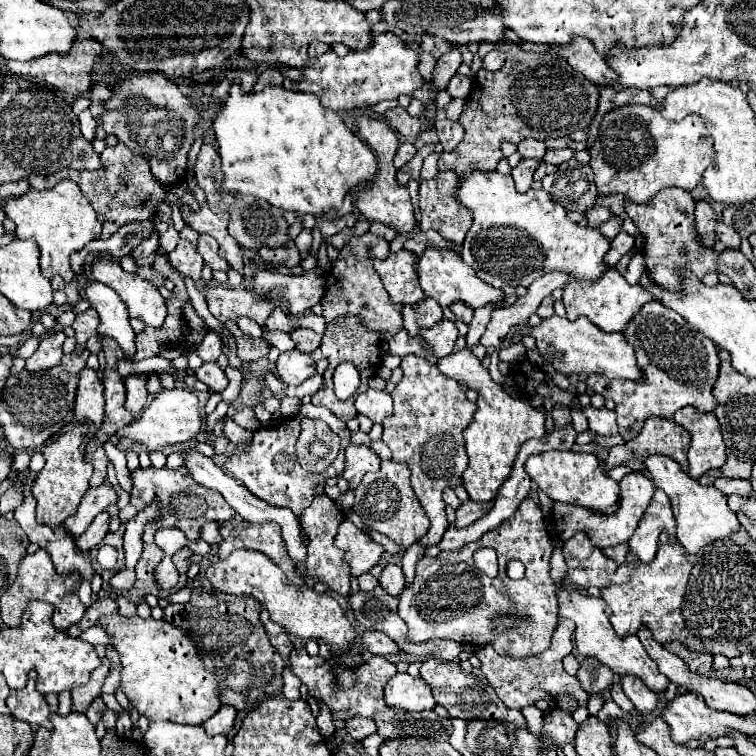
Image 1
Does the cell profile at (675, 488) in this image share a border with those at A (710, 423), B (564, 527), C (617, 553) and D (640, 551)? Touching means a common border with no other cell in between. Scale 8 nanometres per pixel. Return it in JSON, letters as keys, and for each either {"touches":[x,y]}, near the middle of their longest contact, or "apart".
{"A":{"touches":[691,476]},"B":{"touches":[650,479]},"C":"apart","D":{"touches":[671,508]}}

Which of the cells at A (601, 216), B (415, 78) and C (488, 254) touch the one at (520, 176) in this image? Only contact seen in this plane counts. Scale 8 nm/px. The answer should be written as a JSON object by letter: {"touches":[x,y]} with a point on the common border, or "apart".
{"A":"apart","B":"apart","C":{"touches":[515,187]}}

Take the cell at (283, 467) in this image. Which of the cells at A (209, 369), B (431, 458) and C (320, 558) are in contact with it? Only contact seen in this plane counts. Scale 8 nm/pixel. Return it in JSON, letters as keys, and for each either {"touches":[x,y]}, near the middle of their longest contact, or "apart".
{"A":"apart","B":"apart","C":{"touches":[307,506]}}

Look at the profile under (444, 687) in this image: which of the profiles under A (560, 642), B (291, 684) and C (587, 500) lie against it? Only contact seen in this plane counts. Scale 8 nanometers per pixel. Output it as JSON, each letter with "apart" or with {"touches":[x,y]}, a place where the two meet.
{"A":{"touches":[498,696]},"B":"apart","C":"apart"}

